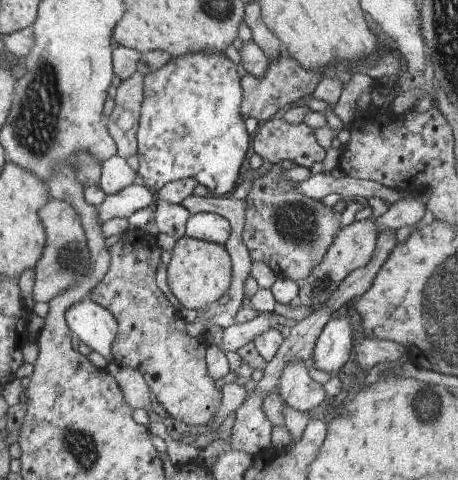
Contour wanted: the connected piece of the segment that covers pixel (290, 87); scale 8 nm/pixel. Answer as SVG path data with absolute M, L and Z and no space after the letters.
M284 49L278 59L270 60L268 71L266 71L264 77L258 79L258 77L254 77L252 73L246 73L246 75L241 78L243 87L242 116L244 118L254 117L259 124L272 120L291 106L297 104L300 99L304 99L306 95L314 96L323 78L324 76L320 71L308 71L308 69L304 69L304 67Z

